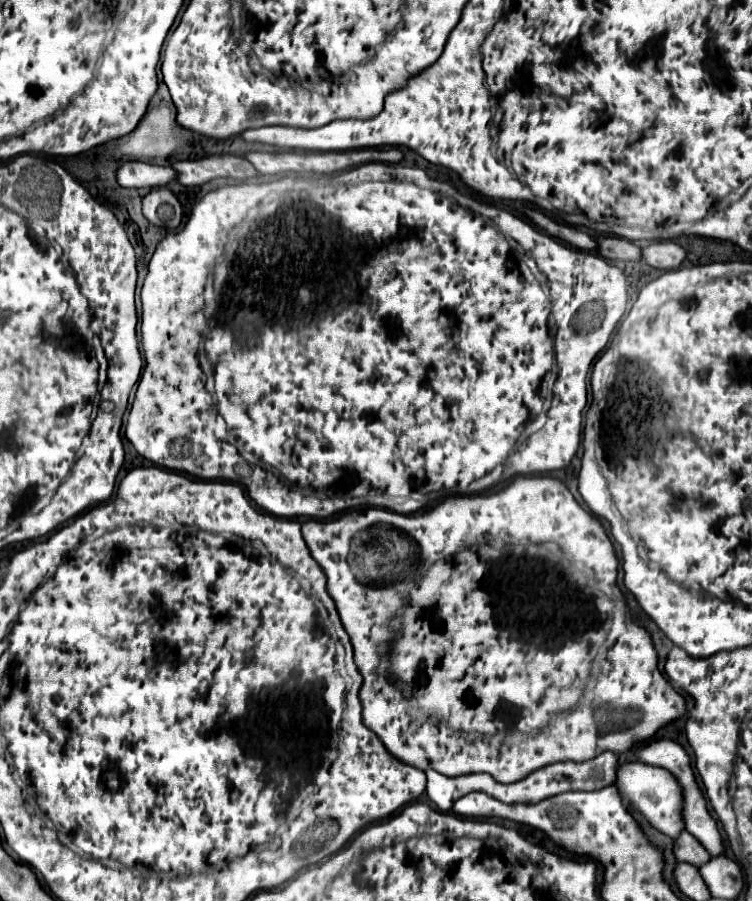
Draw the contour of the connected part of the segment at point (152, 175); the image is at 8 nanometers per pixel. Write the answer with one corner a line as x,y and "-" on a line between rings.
127,161
117,169
117,183
121,187
163,187
173,177
173,169
143,161

